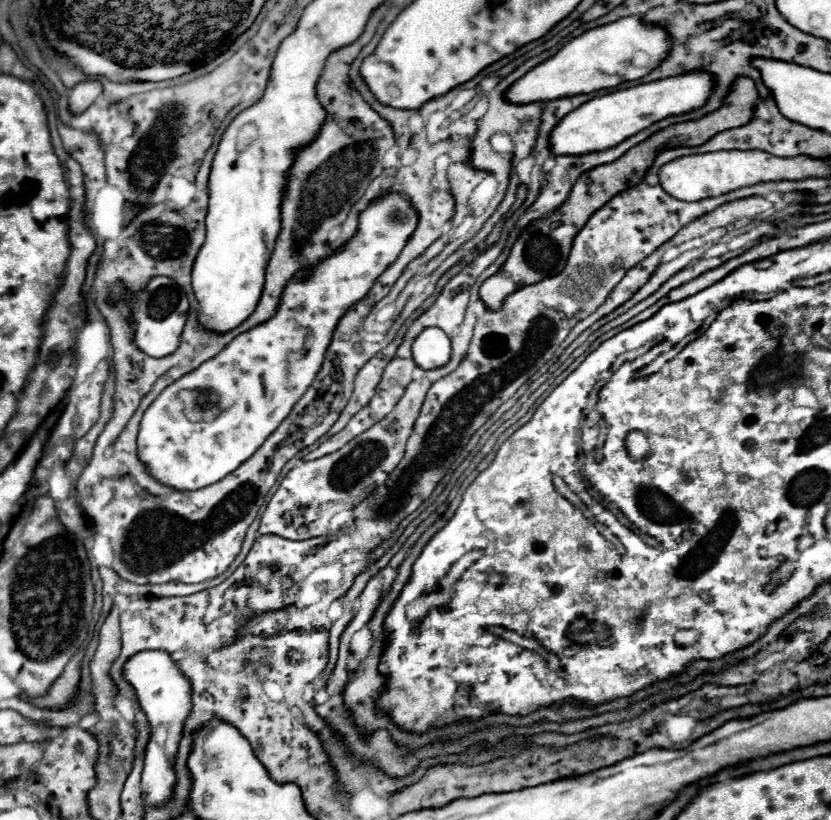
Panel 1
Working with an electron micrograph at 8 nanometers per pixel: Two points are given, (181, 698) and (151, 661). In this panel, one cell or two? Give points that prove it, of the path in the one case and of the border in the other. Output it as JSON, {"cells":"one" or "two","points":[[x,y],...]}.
{"cells":"one","points":[[166,678]]}

